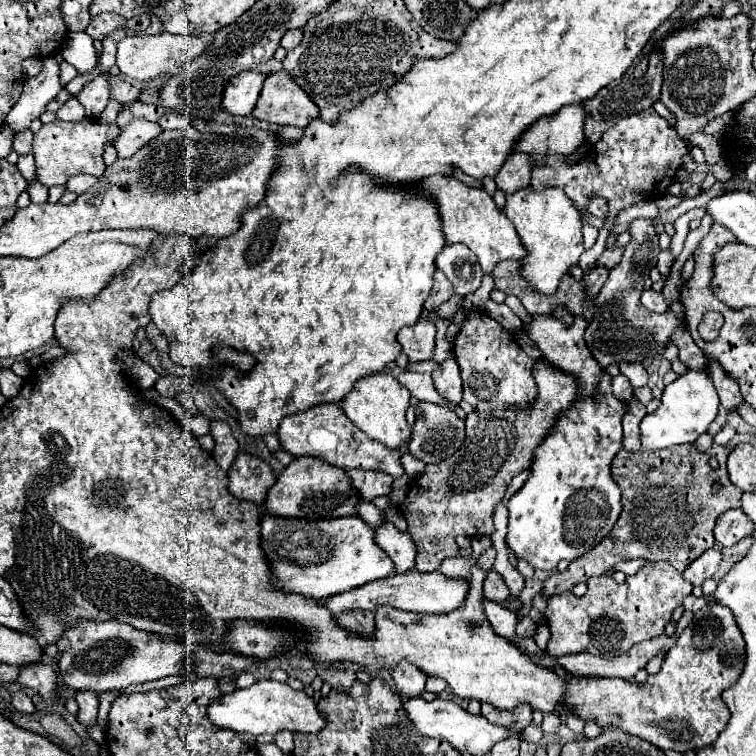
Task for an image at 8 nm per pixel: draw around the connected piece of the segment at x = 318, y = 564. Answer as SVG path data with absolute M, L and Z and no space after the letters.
M271 513L261 515L261 549L267 557L273 587L285 593L299 593L309 599L321 601L323 597L331 597L355 587L361 587L369 581L385 579L393 571L393 561L387 557L383 549L375 543L373 527L361 519L339 517L339 519L319 519L319 521L303 521L289 519Z

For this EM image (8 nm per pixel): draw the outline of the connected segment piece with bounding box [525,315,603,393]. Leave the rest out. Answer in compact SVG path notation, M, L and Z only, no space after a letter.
M531 315L531 323L525 325L525 333L541 349L547 361L551 361L561 371L577 377L581 393L593 393L593 385L597 385L597 377L601 377L603 369L601 365L597 365L597 361L593 361L593 355L585 345L585 339L583 339L585 327L587 327L587 321L583 321L583 317L577 317L571 325L565 325L561 319L553 315Z

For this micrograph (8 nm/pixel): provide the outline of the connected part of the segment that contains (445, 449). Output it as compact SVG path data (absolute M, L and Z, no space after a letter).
M427 401L417 403L417 419L413 425L411 433L411 443L409 443L409 453L421 459L423 463L439 463L453 455L465 441L465 421L457 417L455 409L447 405L435 405Z

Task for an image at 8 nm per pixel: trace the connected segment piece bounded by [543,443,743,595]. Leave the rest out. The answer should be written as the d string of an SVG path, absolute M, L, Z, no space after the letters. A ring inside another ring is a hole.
M675 445L669 449L657 449L657 451L649 451L649 449L639 449L639 451L627 451L621 449L617 453L617 457L613 459L613 481L621 487L621 503L623 503L623 511L615 523L615 529L605 537L605 541L601 541L599 545L595 545L589 553L585 553L585 557L577 557L575 561L569 563L567 571L559 573L555 571L543 587L543 593L549 595L551 593L563 593L563 591L571 591L577 583L585 583L589 577L593 575L603 575L609 567L613 567L619 561L627 561L627 559L645 559L645 561L667 561L671 563L677 571L685 571L693 559L697 559L701 553L705 553L707 549L711 549L715 545L715 537L713 537L713 527L715 521L721 513L725 513L727 509L739 507L741 505L741 489L737 489L731 481L727 481L727 469L725 469L725 461L727 461L729 449L725 445L715 445L709 447L707 451L697 451L695 445ZM709 457L717 457L719 459L719 469L711 469L709 465ZM713 485L721 485L719 491L713 491Z

